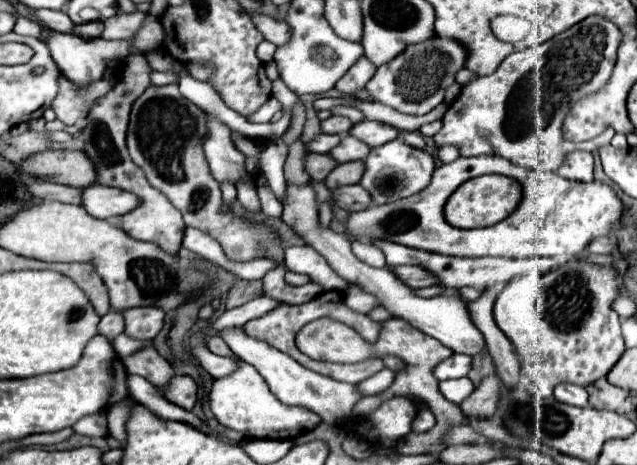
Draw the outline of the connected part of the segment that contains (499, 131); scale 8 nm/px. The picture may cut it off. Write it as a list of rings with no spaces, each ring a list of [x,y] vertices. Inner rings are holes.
[[[587,16],[583,22],[571,26],[569,30],[561,32],[559,36],[533,46],[521,52],[513,52],[507,56],[499,68],[491,76],[479,76],[477,80],[463,86],[459,98],[449,106],[447,114],[443,116],[443,128],[435,136],[437,146],[455,144],[461,156],[481,156],[481,154],[495,154],[511,160],[517,166],[533,168],[533,170],[557,170],[565,156],[571,150],[589,150],[595,152],[599,146],[607,146],[615,134],[613,128],[603,130],[597,138],[585,142],[569,142],[563,138],[563,120],[567,112],[571,112],[573,104],[583,96],[595,94],[605,86],[611,78],[613,66],[617,62],[617,48],[621,44],[621,30],[607,18],[601,16]]]

